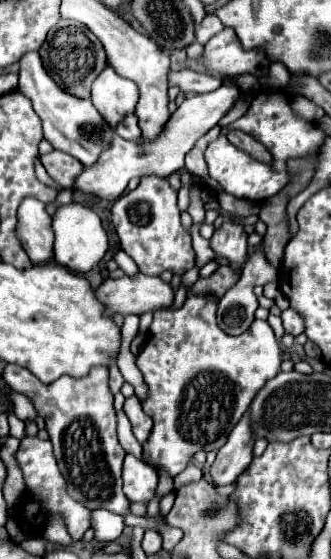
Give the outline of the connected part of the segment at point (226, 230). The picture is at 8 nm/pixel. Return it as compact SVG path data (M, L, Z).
M223 221L223 225L211 237L211 249L219 257L227 257L233 269L239 269L247 253L247 233L243 225L233 221Z

